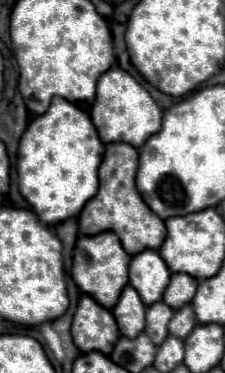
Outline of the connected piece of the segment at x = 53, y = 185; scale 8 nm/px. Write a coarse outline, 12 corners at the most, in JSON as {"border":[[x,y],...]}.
{"border":[[53,98],[29,116],[19,192],[59,224],[98,192],[105,144],[89,114]]}

